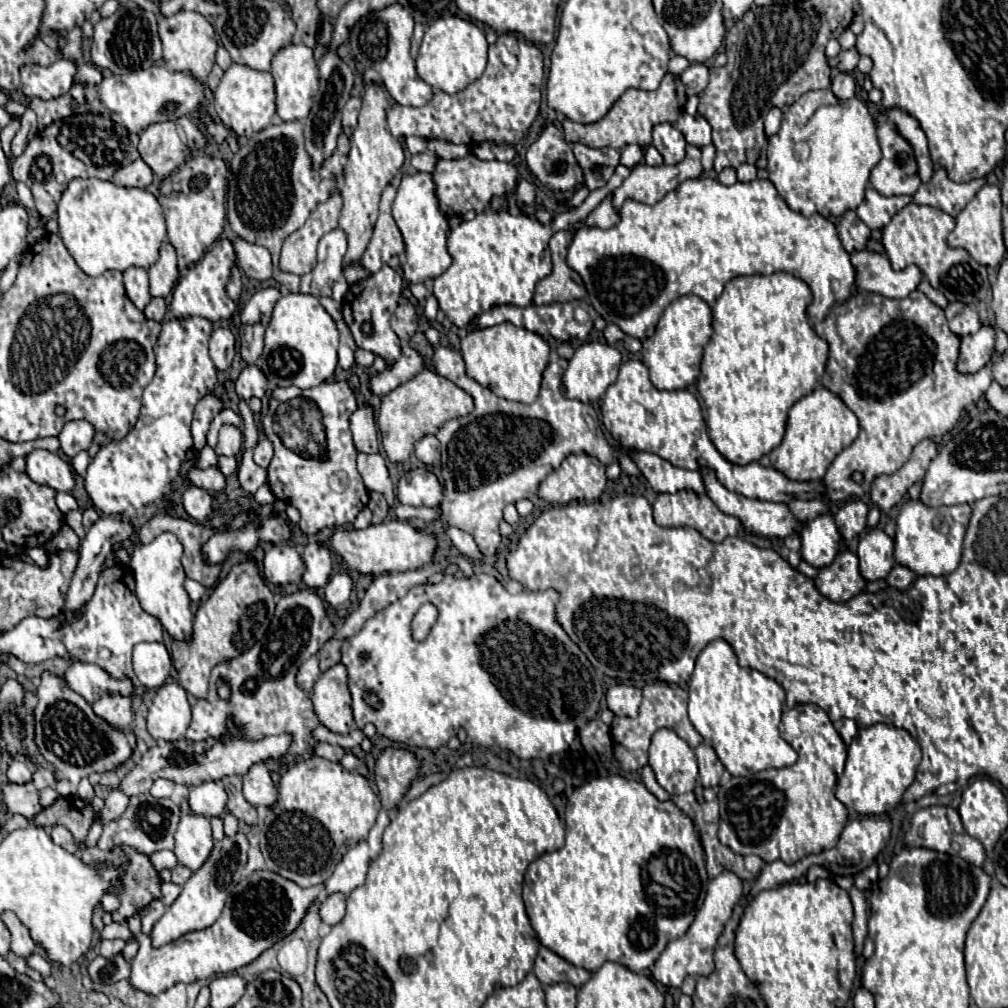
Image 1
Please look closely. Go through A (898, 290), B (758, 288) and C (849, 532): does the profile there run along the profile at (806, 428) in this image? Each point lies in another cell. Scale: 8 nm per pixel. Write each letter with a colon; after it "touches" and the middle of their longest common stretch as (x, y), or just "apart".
A: apart
B: touches (787, 416)
C: apart

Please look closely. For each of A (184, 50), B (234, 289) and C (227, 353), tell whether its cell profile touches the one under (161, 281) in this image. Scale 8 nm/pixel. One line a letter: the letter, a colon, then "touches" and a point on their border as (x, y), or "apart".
A: apart
B: apart
C: apart

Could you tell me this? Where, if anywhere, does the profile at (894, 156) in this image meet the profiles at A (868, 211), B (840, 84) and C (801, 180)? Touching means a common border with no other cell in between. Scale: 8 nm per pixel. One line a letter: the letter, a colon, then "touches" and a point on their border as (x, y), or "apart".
A: touches (888, 195)
B: apart
C: touches (880, 150)

